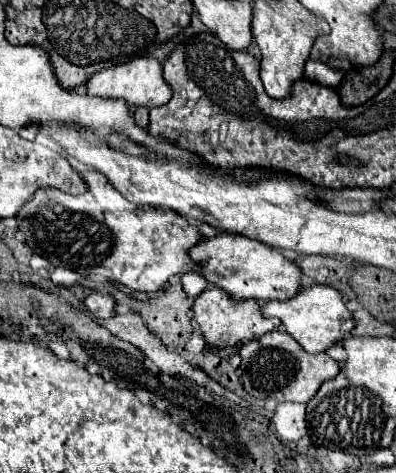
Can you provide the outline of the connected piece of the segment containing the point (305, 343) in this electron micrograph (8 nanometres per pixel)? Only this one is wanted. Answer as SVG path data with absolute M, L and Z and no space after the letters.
M310 283L304 289L300 289L292 299L286 301L268 301L262 305L264 317L278 317L284 325L284 331L294 337L308 353L320 353L326 351L332 343L338 343L346 335L350 335L354 327L352 313L344 307L342 295L330 287L330 285L318 285Z

